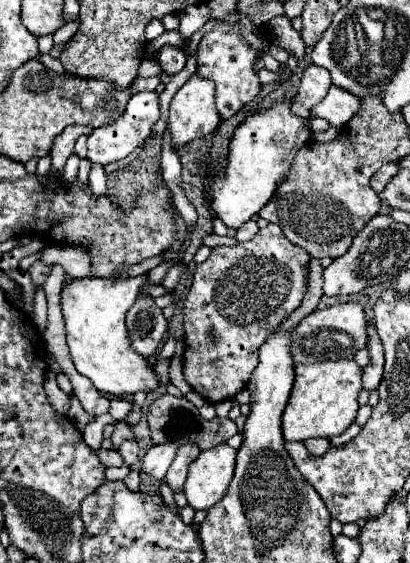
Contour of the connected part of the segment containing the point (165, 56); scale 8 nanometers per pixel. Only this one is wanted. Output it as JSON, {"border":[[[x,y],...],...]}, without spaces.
{"border":[[[165,44],[165,46],[161,48],[161,52],[159,52],[159,62],[161,62],[161,66],[163,66],[163,72],[167,72],[167,74],[177,74],[177,72],[185,66],[187,54],[185,54],[181,48],[177,48],[177,46]]]}

